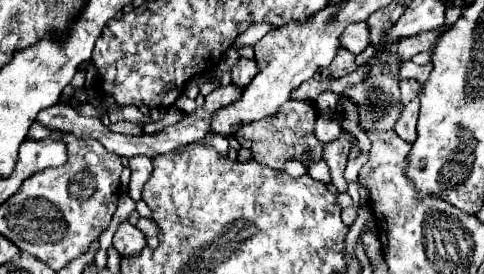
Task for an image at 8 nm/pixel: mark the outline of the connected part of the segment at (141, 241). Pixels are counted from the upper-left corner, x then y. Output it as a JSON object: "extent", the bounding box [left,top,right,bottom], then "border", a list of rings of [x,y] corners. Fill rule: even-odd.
{"extent":[114,221,146,257],"border":[[[124,221],[118,227],[118,231],[114,233],[114,249],[122,257],[126,257],[126,255],[138,255],[138,253],[142,253],[144,247],[146,247],[146,235],[138,227],[130,225],[128,221]]]}

